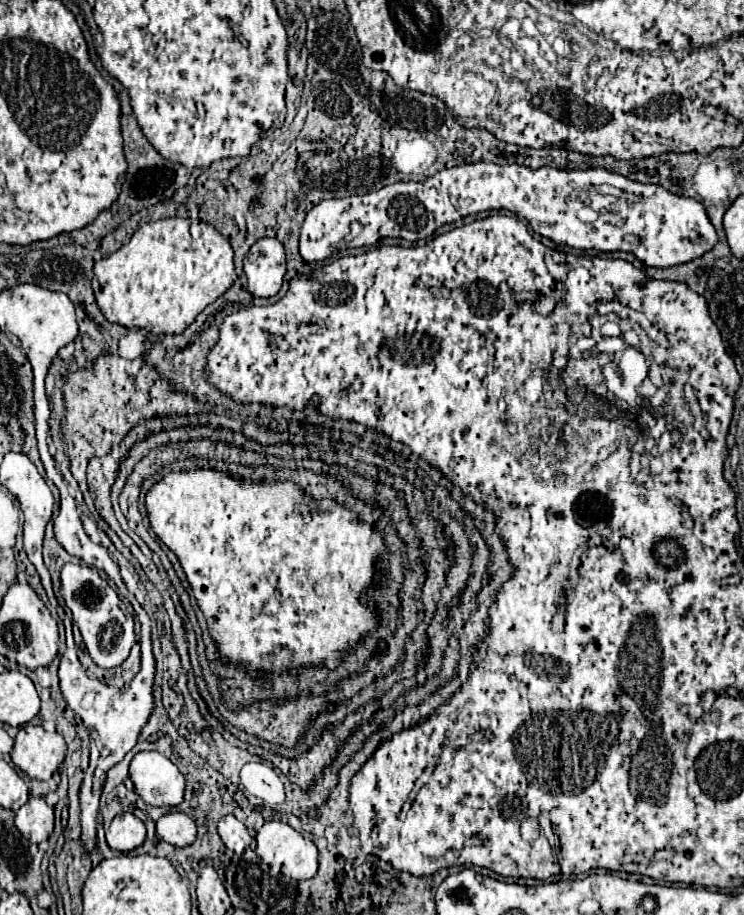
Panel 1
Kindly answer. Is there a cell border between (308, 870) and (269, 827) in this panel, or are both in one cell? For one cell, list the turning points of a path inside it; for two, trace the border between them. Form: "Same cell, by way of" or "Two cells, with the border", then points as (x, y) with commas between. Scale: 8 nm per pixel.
Same cell, by way of (288, 855)

